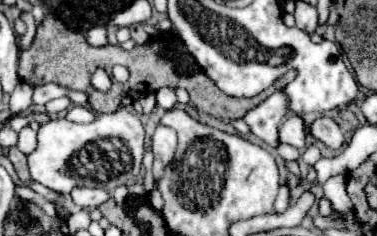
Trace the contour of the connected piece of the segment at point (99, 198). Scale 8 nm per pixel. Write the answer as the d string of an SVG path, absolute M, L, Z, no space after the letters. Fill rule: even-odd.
M75 188L71 192L71 198L77 206L89 206L89 208L97 208L99 204L107 202L113 194L105 188Z

